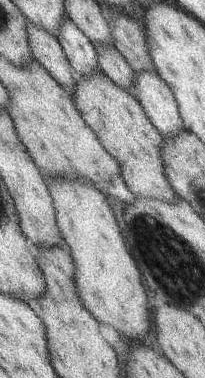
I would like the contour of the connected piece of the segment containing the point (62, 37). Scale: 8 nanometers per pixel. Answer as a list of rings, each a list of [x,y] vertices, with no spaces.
[[[68,16],[63,17],[56,39],[60,42],[76,77],[100,72],[95,45]]]

